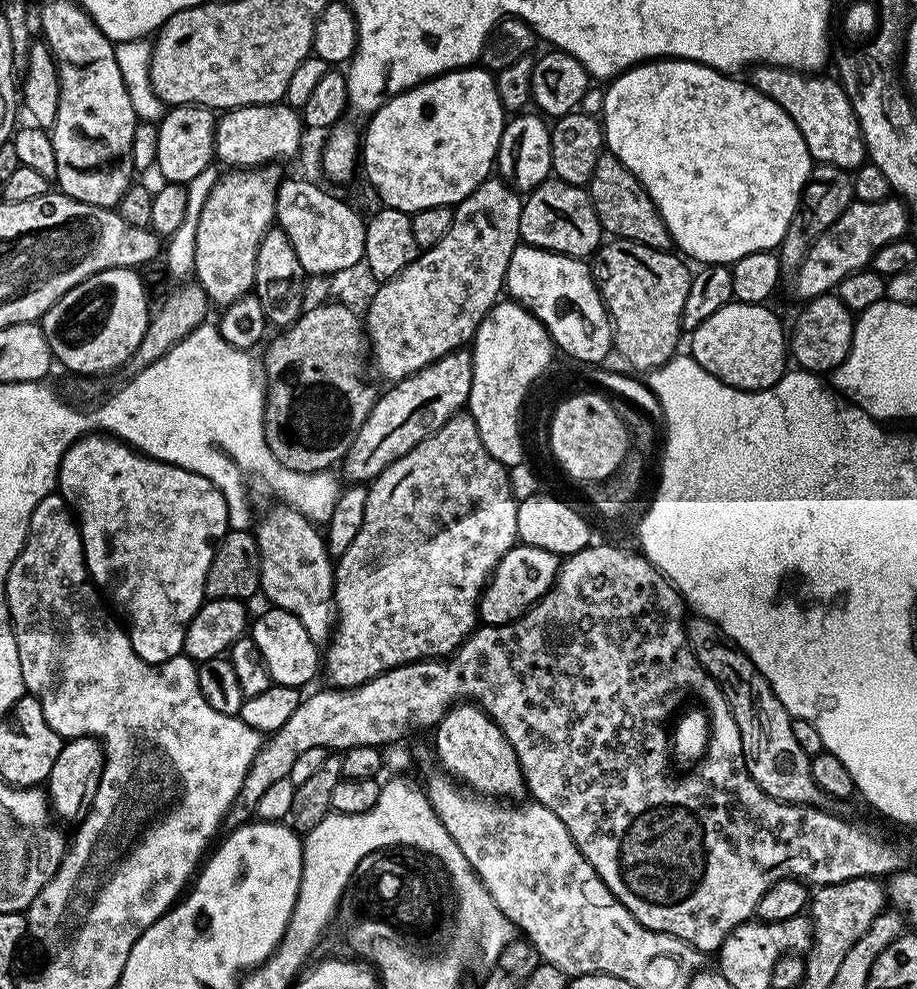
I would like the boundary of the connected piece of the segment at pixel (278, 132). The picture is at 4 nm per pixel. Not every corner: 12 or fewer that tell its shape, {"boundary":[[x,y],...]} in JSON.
{"boundary":[[283,102],[229,108],[214,156],[232,170],[294,159],[301,113]]}

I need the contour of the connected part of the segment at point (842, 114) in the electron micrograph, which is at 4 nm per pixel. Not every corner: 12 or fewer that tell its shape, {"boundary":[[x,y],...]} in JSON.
{"boundary":[[756,66],[750,83],[798,126],[813,161],[865,163],[839,79]]}

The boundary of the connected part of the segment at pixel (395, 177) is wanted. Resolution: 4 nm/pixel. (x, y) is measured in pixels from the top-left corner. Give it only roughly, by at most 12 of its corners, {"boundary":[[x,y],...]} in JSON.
{"boundary":[[443,72],[362,132],[381,205],[455,206],[493,175],[495,75]]}

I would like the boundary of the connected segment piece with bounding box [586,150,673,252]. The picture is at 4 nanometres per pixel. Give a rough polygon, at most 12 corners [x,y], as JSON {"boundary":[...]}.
{"boundary":[[600,153],[586,191],[609,237],[659,252],[666,222],[636,175]]}

